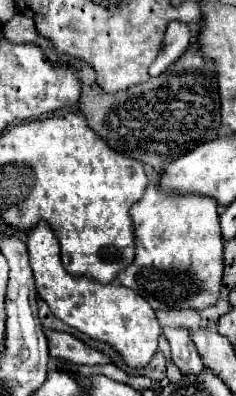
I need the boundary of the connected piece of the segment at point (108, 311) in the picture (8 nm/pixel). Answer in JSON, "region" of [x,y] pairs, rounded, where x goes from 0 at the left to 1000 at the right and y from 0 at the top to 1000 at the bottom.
{"region":[[[161,561],[153,571],[136,571],[136,581],[110,581],[110,616],[161,742],[178,758],[203,763],[220,788],[263,813],[314,823],[381,854],[458,864],[508,889],[534,919],[568,929],[619,924],[644,909],[669,879],[678,818],[653,798],[653,783],[610,753],[500,712],[424,717],[373,697],[288,692],[254,657],[254,611],[229,601],[229,581],[203,571],[203,561]]]}

